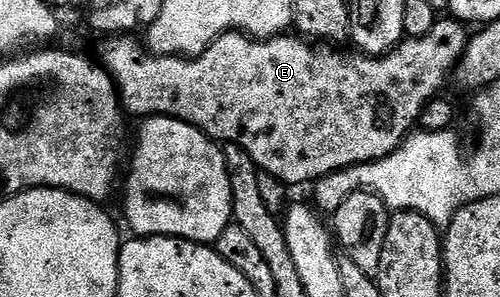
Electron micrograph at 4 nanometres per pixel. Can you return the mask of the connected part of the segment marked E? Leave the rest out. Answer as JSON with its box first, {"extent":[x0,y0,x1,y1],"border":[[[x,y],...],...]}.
{"extent":[100,17,471,185],"border":[[[441,17],[438,18],[437,24],[431,29],[431,33],[427,33],[418,39],[406,37],[393,50],[388,51],[386,55],[379,56],[358,53],[353,49],[337,51],[341,49],[334,49],[329,45],[314,45],[312,42],[306,41],[293,33],[282,33],[272,39],[254,39],[238,30],[227,31],[224,35],[214,39],[213,44],[202,55],[196,57],[155,55],[142,40],[140,43],[139,40],[133,39],[137,37],[126,33],[106,38],[102,42],[105,44],[101,47],[102,60],[100,59],[100,62],[113,79],[113,84],[117,86],[119,102],[130,116],[170,115],[172,119],[181,119],[192,127],[198,127],[201,132],[214,141],[220,141],[222,144],[234,143],[235,146],[242,147],[261,166],[260,170],[264,174],[274,175],[275,178],[280,179],[286,185],[292,185],[292,183],[309,183],[308,185],[313,185],[316,184],[318,179],[332,175],[335,171],[345,171],[348,167],[354,167],[357,163],[378,163],[383,157],[387,157],[400,147],[401,142],[418,126],[423,108],[442,94],[441,86],[444,85],[445,78],[448,75],[450,78],[454,74],[457,62],[461,60],[461,55],[471,38],[470,32],[465,31],[468,31],[466,24],[452,17]]]}

